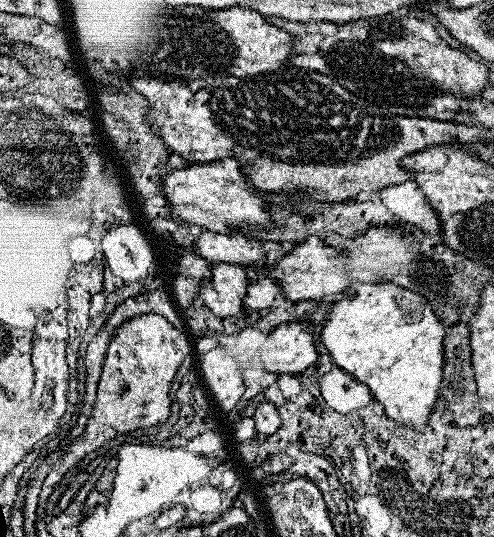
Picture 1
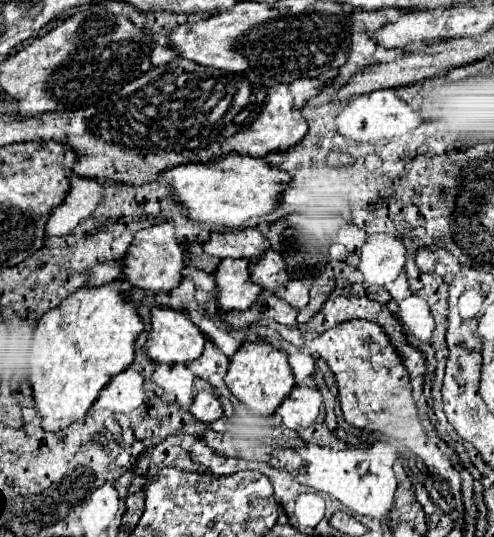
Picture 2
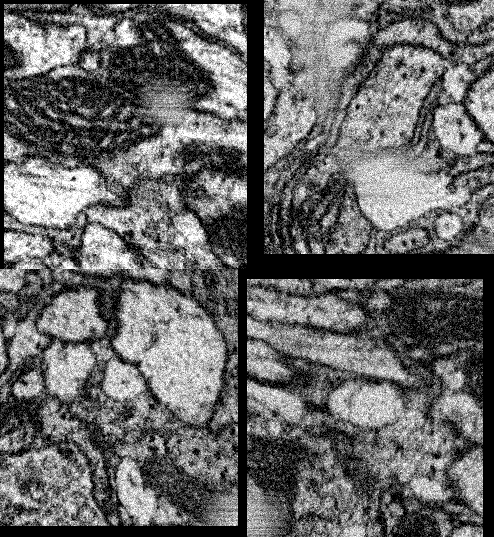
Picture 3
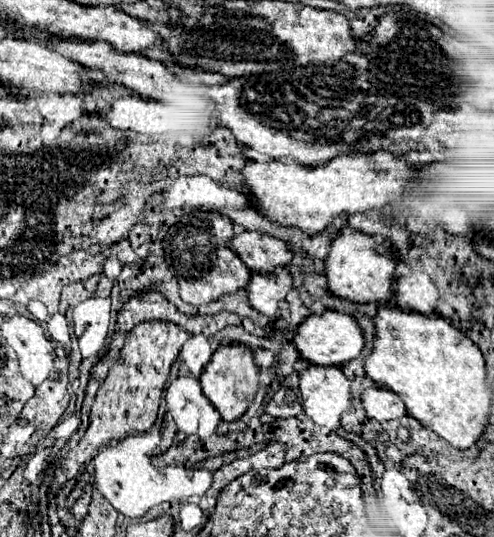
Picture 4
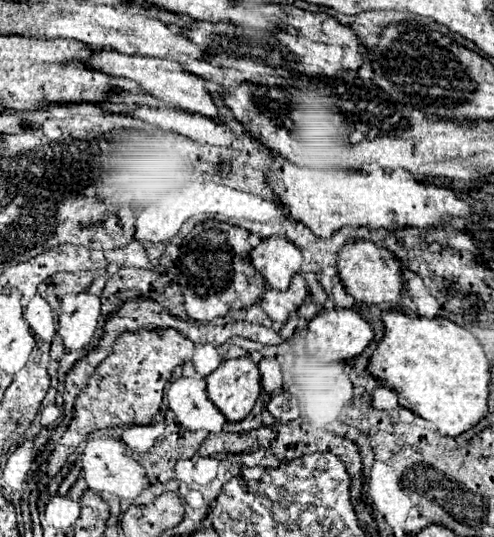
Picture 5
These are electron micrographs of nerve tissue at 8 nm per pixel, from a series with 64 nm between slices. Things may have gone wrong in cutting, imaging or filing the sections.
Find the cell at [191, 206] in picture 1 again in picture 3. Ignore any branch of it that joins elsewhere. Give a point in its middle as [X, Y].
[43, 194]

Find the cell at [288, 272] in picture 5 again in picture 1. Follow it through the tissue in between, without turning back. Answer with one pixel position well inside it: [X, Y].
[237, 250]

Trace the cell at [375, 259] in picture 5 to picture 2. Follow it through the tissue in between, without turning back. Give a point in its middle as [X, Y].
[154, 262]

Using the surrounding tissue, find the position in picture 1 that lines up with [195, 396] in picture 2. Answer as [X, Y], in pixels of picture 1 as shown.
[274, 403]

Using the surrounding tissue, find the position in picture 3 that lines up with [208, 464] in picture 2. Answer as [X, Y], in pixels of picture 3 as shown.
[25, 446]

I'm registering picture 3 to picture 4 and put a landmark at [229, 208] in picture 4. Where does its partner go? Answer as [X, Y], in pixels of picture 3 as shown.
[453, 505]

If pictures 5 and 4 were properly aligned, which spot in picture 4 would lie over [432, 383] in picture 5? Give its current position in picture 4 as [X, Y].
[440, 397]

